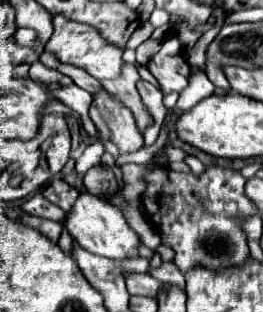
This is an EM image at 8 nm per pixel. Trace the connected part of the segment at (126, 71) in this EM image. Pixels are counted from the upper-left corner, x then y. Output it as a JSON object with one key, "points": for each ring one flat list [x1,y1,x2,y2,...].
{"points":[[122,64,120,76,114,78,114,80,104,80,102,84,110,94,114,94,118,100,122,100,134,112,138,128,140,128,140,132,144,132,144,128,152,124,152,118,140,102,140,94,136,90,136,80,138,78,140,76,138,76,138,72,132,64]]}

